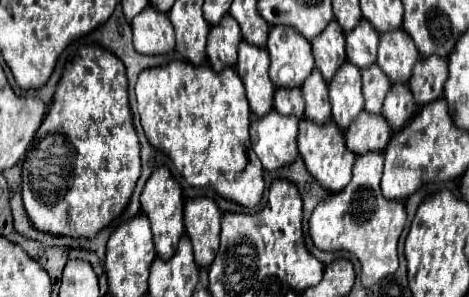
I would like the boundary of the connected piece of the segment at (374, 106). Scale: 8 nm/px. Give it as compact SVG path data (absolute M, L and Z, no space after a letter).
M372 65L368 69L362 71L362 91L364 91L364 99L366 105L364 109L370 113L380 113L382 111L382 103L386 93L390 91L392 83L386 75L382 75L382 69L378 65Z

